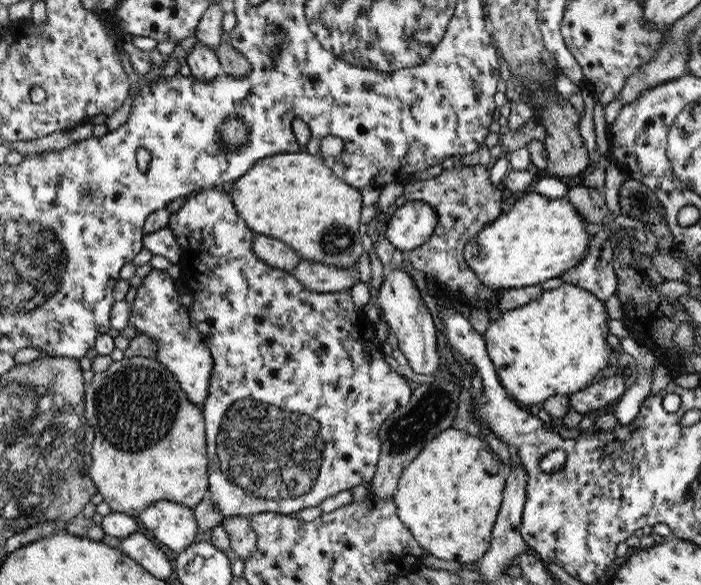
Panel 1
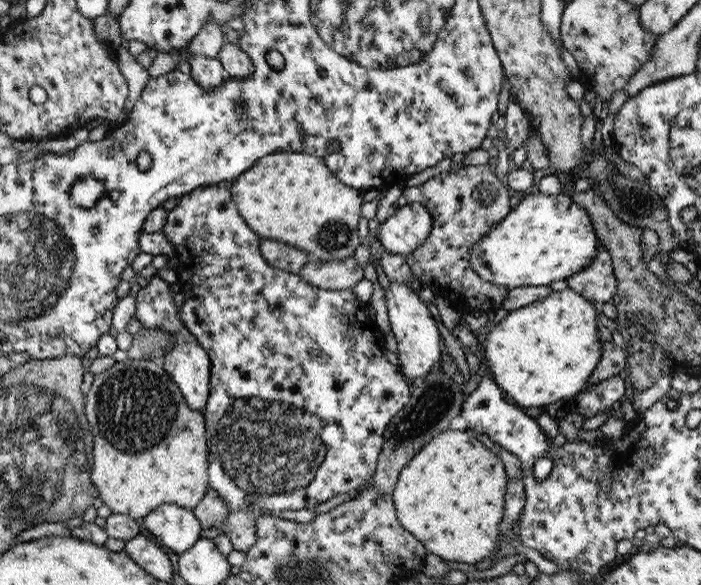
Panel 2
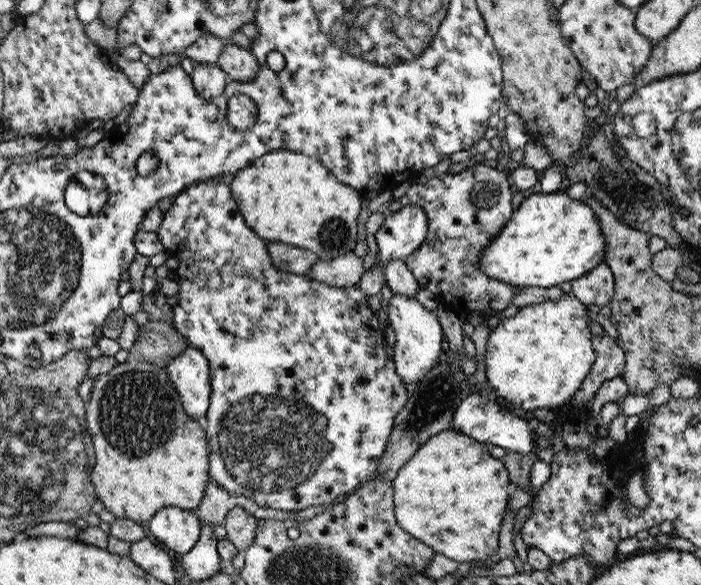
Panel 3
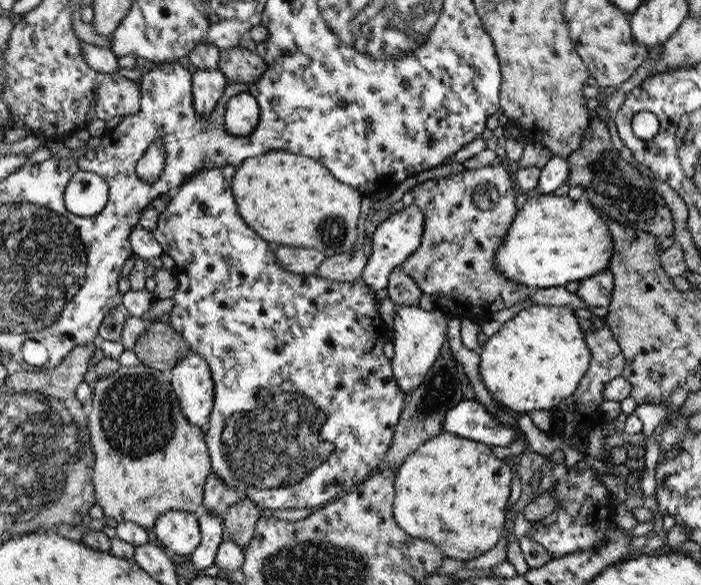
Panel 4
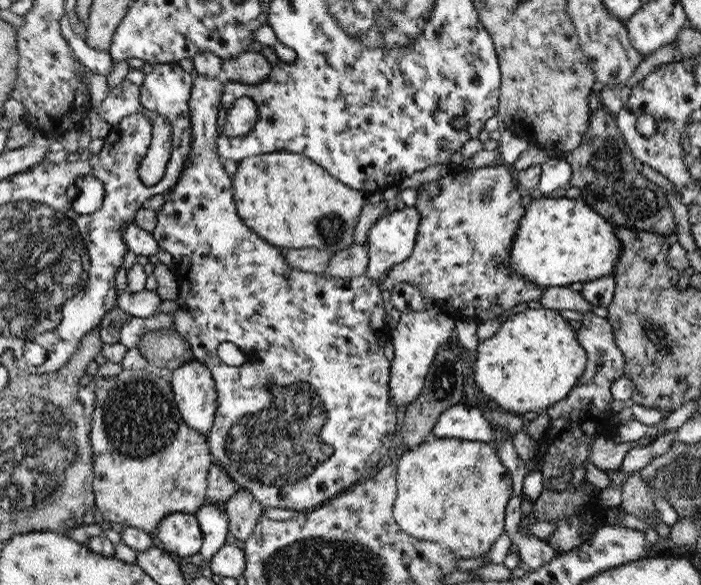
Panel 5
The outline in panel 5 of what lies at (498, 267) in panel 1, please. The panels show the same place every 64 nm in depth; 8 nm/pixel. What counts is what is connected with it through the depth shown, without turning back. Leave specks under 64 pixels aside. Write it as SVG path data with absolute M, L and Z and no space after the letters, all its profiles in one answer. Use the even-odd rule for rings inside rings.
M543 196L534 199L518 221L508 264L516 274L536 286L566 286L613 275L620 253L620 240L613 224L592 210L582 198Z

